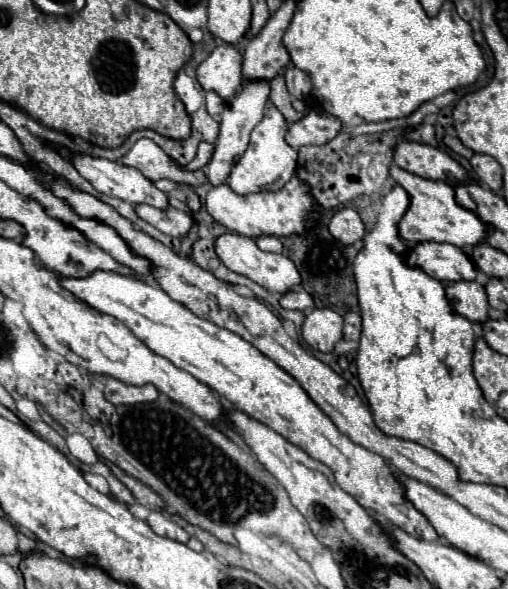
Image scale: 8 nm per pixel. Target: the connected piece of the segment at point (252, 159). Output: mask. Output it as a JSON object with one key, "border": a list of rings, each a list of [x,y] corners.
{"border":[[[268,102],[262,122],[250,134],[250,144],[246,152],[242,154],[242,158],[236,162],[236,166],[228,176],[228,184],[234,192],[250,194],[262,190],[280,190],[294,176],[298,152],[286,144],[284,140],[286,130],[288,130],[286,118],[280,114],[280,110],[276,110],[276,106],[272,106],[272,102]]]}

